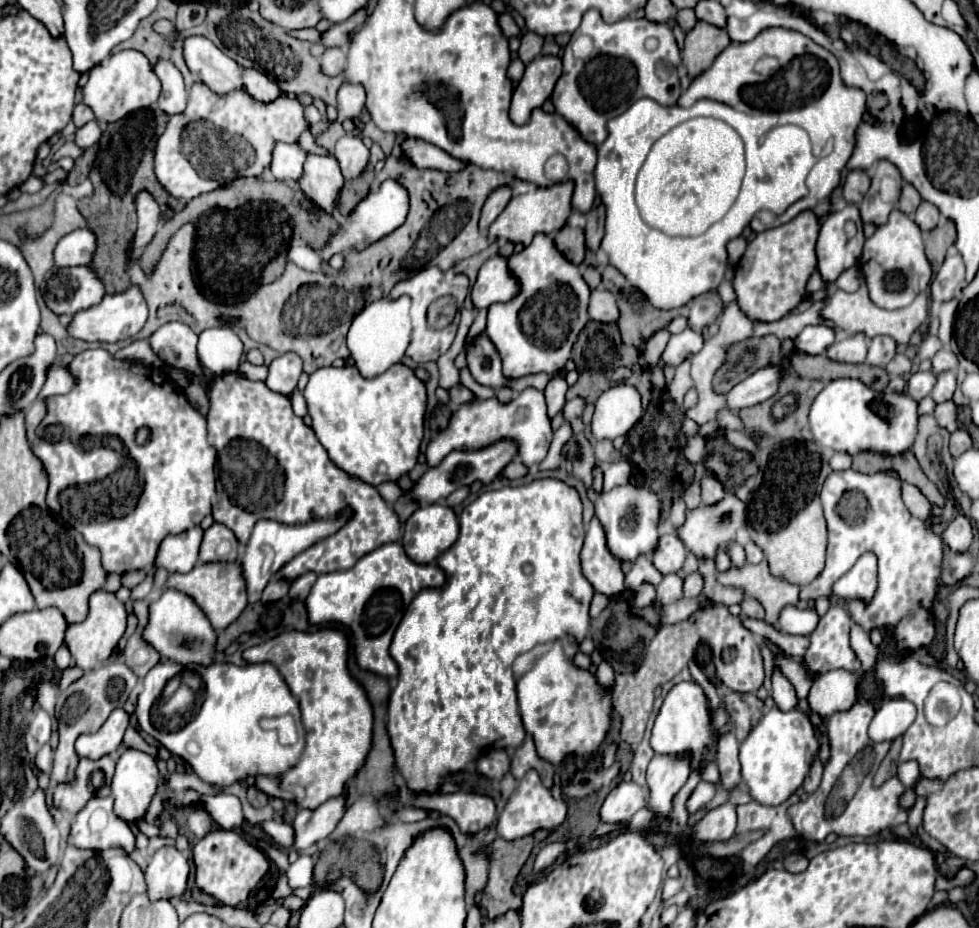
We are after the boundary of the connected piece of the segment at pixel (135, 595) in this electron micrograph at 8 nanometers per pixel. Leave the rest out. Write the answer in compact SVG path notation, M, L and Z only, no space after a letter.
M155 568L147 574L147 578L137 586L137 588L133 588L131 590L131 602L133 600L143 600L149 592L151 592L151 584L153 584L153 572L155 572Z

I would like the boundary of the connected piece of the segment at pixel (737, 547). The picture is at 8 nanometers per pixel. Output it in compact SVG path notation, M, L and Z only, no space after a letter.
M731 544L731 546L727 548L727 554L729 554L731 562L733 562L737 568L745 564L745 552L743 552L743 546L741 546L741 544Z

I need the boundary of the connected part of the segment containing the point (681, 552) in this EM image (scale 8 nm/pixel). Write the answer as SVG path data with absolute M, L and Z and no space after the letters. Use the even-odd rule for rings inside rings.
M663 534L659 538L659 548L653 554L653 566L665 576L679 572L683 568L687 556L687 548L677 534Z

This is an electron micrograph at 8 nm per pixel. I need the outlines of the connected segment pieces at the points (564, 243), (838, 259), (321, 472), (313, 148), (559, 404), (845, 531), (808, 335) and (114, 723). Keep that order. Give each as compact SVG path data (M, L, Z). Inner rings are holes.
M563 226L563 230L559 230L553 238L555 248L571 262L571 264L581 264L583 256L585 256L585 234L581 228L573 228L573 226Z
M847 204L843 210L831 212L823 220L817 240L817 260L819 260L817 270L821 272L823 280L835 282L843 270L855 266L863 250L863 242L865 236L861 228L859 210L855 204ZM847 220L853 220L857 224L857 236L851 240L843 232Z
M237 372L215 378L209 388L207 430L207 442L217 452L219 480L223 486L223 490L217 490L213 502L213 518L231 528L241 546L247 544L255 522L261 518L283 524L303 524L315 518L335 516L347 506L355 512L333 536L323 538L285 564L277 572L277 578L295 580L309 570L315 574L347 570L367 554L367 550L375 550L375 546L383 546L383 542L401 540L399 518L379 496L375 486L337 468L315 432L293 414L289 398L271 392L265 382L247 380Z
M307 128L301 136L299 136L299 144L301 144L301 148L305 150L305 152L315 152L315 154L327 154L327 150L323 150L321 146L317 146L317 142L315 142L315 138L313 138L313 134L311 134L311 130Z
M555 376L547 388L545 388L545 398L547 398L547 412L549 418L553 418L565 404L565 392L567 392L567 382L561 376Z
M855 470L831 472L825 478L819 496L821 496L821 504L823 504L825 520L827 520L827 530L829 530L827 566L823 568L823 572L813 582L801 586L801 598L803 600L817 600L819 596L827 596L827 598L833 600L831 586L835 584L835 580L839 580L855 564L855 560L863 552L873 550L873 554L879 558L879 588L877 588L875 598L871 600L871 604L863 604L863 602L855 600L855 602L851 602L851 606L843 606L843 608L847 608L849 614L853 616L853 620L859 626L863 626L865 630L893 628L899 650L917 650L921 646L929 646L935 638L935 626L931 622L929 610L931 610L931 604L933 604L935 592L937 592L937 580L939 580L939 572L941 572L941 560L943 560L945 544L939 538L941 535L931 532L931 528L923 520L913 518L909 514L909 510L905 508L905 504L901 500L901 480L895 478L893 474L887 474L887 472L877 472L877 474L861 474L861 472L855 472ZM851 490L859 490L867 500L867 510L865 510L863 518L859 522L853 522L853 524L847 522L837 510L843 494L847 494Z
M823 324L807 326L795 338L795 348L799 352L807 352L807 354L823 354L835 342L835 338L837 338L837 334L829 326L823 326Z
M119 708L113 710L107 722L93 734L81 734L75 742L75 750L81 758L103 758L113 754L123 740L123 734L129 726L129 714Z

